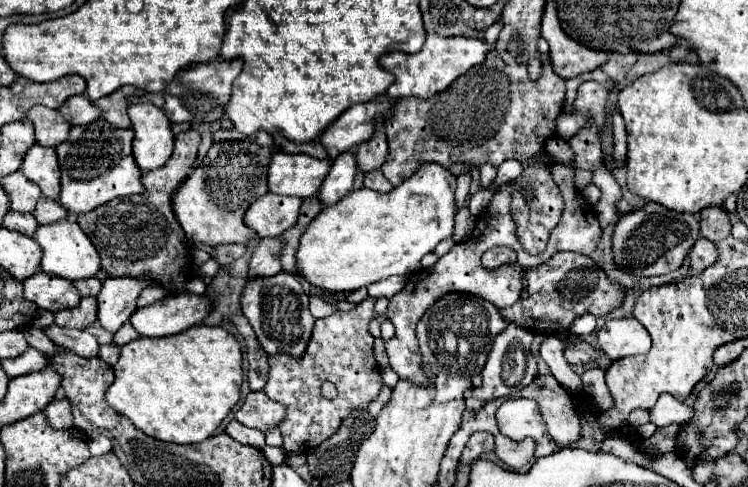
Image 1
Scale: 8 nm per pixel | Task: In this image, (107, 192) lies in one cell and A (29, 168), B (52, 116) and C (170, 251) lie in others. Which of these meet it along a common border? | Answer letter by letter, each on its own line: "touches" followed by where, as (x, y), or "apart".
A: touches (60, 172)
B: touches (66, 138)
C: touches (117, 197)

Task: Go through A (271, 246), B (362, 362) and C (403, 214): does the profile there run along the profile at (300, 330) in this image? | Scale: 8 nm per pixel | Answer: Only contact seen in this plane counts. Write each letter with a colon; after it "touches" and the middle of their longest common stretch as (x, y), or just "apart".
A: touches (265, 277)
B: touches (305, 349)
C: touches (299, 277)

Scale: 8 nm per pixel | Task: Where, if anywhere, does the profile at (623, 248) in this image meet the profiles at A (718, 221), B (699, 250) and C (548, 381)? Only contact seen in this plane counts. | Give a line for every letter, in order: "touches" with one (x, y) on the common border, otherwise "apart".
A: touches (699, 224)
B: touches (693, 245)
C: apart

